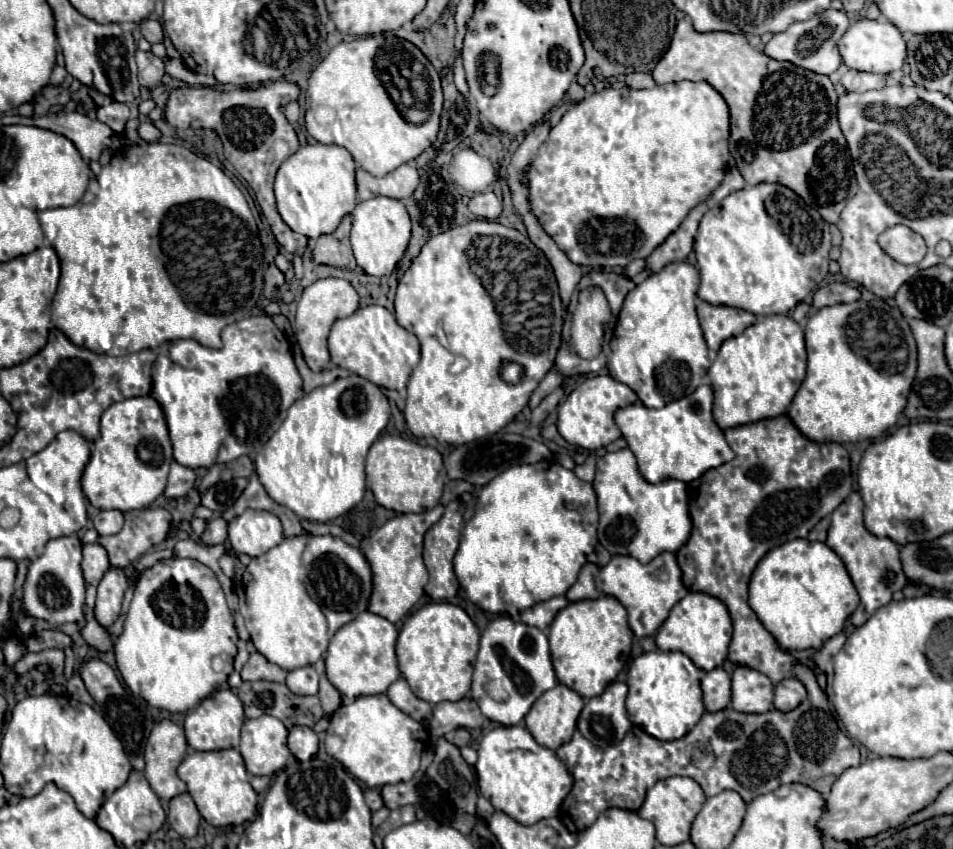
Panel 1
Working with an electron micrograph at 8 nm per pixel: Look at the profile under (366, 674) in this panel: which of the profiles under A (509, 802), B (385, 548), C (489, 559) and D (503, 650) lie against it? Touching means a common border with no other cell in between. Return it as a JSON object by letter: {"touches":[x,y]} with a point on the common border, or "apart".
{"A":"apart","B":{"touches":[381,616]},"C":"apart","D":"apart"}

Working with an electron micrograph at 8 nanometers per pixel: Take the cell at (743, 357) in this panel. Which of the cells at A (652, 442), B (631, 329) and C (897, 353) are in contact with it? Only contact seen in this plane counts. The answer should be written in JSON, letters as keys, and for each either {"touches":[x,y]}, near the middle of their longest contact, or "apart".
{"A":{"touches":[712,408]},"B":{"touches":[708,368]},"C":{"touches":[805,371]}}

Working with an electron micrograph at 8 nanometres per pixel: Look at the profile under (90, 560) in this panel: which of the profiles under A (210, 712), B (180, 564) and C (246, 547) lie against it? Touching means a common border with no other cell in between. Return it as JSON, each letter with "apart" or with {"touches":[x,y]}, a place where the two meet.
{"A":"apart","B":"apart","C":"apart"}

